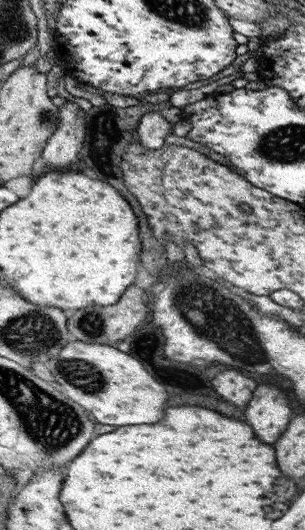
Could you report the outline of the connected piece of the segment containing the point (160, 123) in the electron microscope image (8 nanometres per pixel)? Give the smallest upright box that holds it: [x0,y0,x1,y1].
[136,112,173,150]

